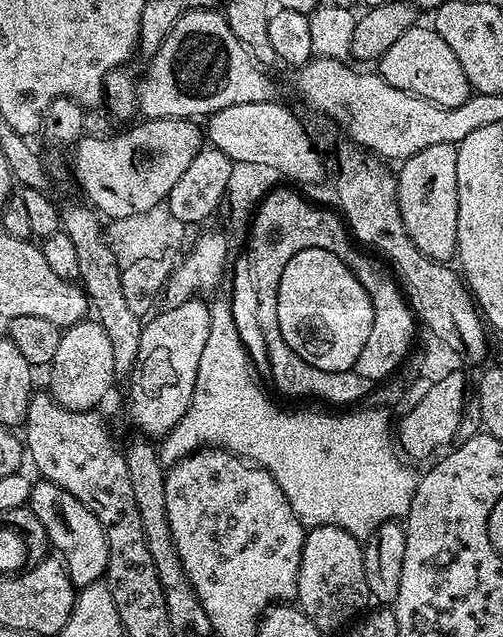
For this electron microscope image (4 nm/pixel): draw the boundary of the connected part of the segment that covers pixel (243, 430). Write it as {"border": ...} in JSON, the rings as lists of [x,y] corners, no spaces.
{"border":[[[216,295],[215,301],[210,301],[209,308],[209,338],[206,339],[205,350],[202,351],[200,366],[197,369],[197,380],[195,389],[193,390],[192,402],[188,408],[188,412],[175,426],[170,433],[162,437],[161,456],[164,461],[174,462],[180,460],[183,456],[188,456],[190,452],[194,452],[200,446],[218,446],[225,448],[229,452],[234,452],[236,456],[246,458],[248,461],[254,462],[259,467],[274,478],[277,486],[281,486],[281,490],[285,494],[285,498],[289,498],[289,502],[293,506],[293,510],[297,514],[297,518],[303,521],[304,525],[314,526],[316,524],[328,524],[335,526],[341,530],[345,530],[353,536],[366,538],[372,532],[379,529],[380,524],[384,522],[395,522],[400,518],[406,517],[407,511],[411,508],[413,502],[413,494],[417,483],[417,472],[414,472],[408,461],[401,455],[400,449],[397,447],[396,441],[393,439],[393,420],[391,420],[386,411],[382,408],[372,408],[370,406],[360,407],[358,410],[335,410],[330,416],[327,412],[286,412],[283,408],[278,408],[265,393],[259,389],[257,381],[251,377],[251,360],[247,357],[247,348],[243,345],[243,336],[239,333],[239,324],[235,321],[235,312],[231,309],[231,300],[227,296]]]}

